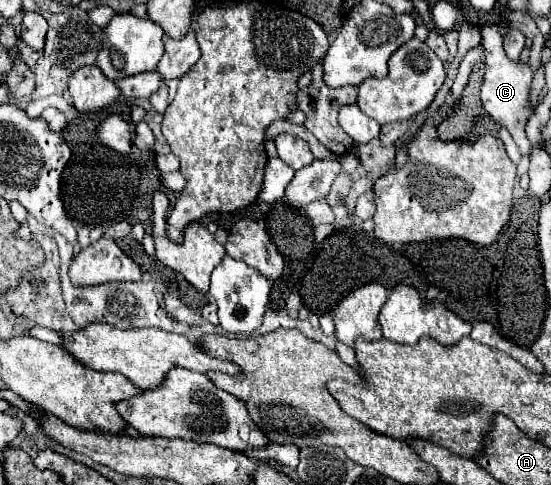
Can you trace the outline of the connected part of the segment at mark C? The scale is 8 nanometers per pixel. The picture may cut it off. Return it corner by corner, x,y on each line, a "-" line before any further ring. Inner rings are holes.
485,26
483,28
483,46
485,46
485,52
487,52
487,58
485,58
485,78
483,78
483,84
481,84
481,102
483,102
483,108
499,122
503,124
515,144
519,146
521,150
521,156
529,156
529,140
525,136
525,124
533,112
533,108
529,106
529,88
531,88
531,68
527,64
521,64
521,62
515,62
511,64
511,60
507,60
505,56
505,50
503,50
503,38
499,36
497,32
497,26

